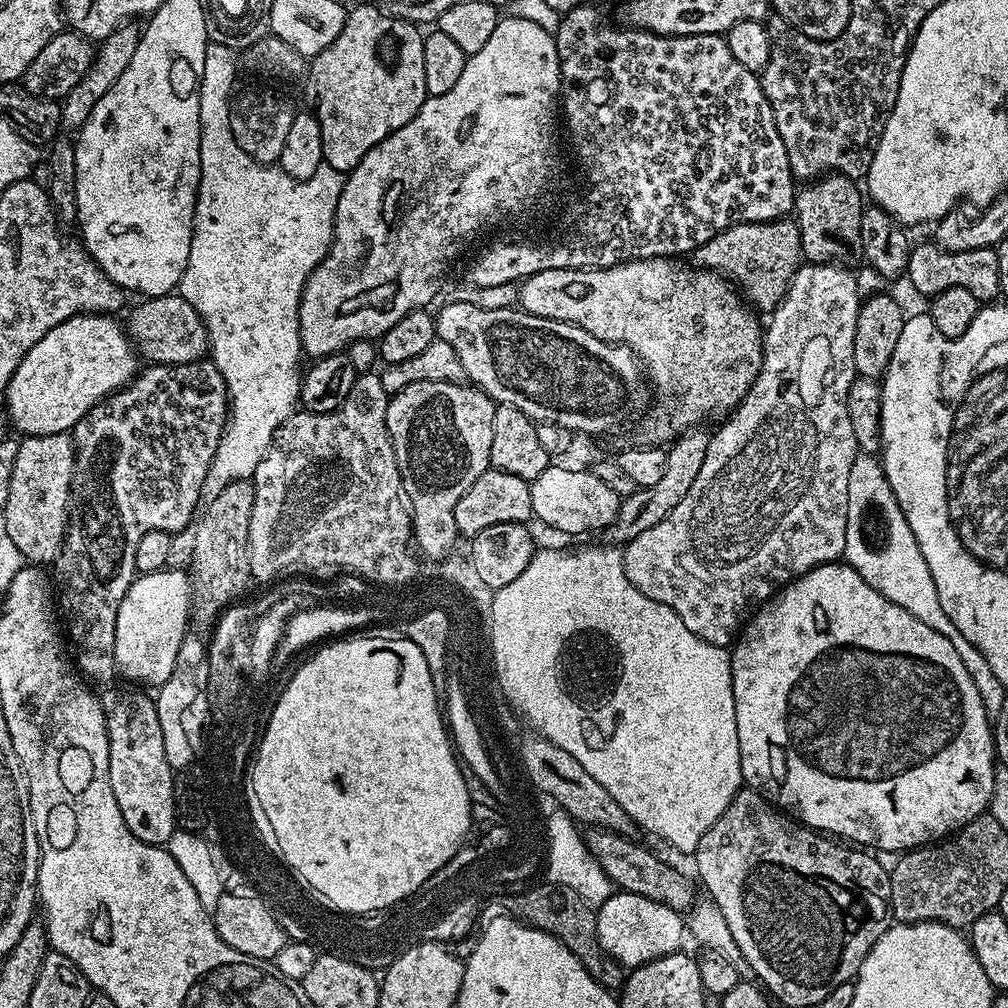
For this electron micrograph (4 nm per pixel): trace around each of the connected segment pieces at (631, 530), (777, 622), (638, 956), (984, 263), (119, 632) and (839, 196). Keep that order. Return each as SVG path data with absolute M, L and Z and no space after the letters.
M697 426L689 428L687 432L681 433L675 440L671 441L667 449L666 471L662 473L662 478L654 486L637 488L634 494L623 497L620 502L620 509L610 522L602 530L603 543L608 546L623 546L640 540L640 535L645 530L650 530L650 526L658 526L682 498L686 498L690 486L694 486L694 478L698 478L702 470L702 461L706 458L706 450L710 439L709 433L703 427Z
M833 562L812 568L805 576L797 576L792 583L784 585L772 599L765 600L753 612L752 619L744 625L739 633L738 639L731 649L730 659L732 661L734 710L736 711L736 725L738 726L738 750L740 751L740 765L744 775L743 783L751 788L752 791L760 793L769 804L783 810L785 813L791 814L801 825L807 826L821 834L827 834L829 837L839 838L841 841L851 842L856 846L863 846L868 850L881 848L884 852L903 854L909 849L939 842L951 836L952 833L959 832L961 828L965 828L974 818L978 818L989 811L991 795L994 794L994 774L998 767L996 752L992 748L992 726L988 712L984 709L982 698L978 694L978 686L974 686L974 678L970 678L970 674L966 674L966 666L962 662L958 650L954 650L954 646L950 646L950 642L945 636L938 634L938 630L926 626L926 622L922 622L918 618L914 618L914 614L910 614L910 610L902 610L902 606L890 602L890 598L878 594L878 590L874 590L874 586L867 584L846 562Z
M613 891L612 895L606 898L603 905L595 909L596 929L598 930L598 942L610 954L623 964L625 969L641 968L646 962L654 962L671 952L681 951L680 944L686 940L686 920L679 912L675 912L670 906L662 902L654 902L650 898L642 898L642 894L633 892Z
M934 242L916 244L909 254L906 279L912 283L912 288L920 296L936 297L951 287L962 287L970 290L974 298L980 302L992 302L1000 296L998 286L998 254L995 248L982 250L962 250L948 252L939 248Z
M169 567L163 572L145 572L132 581L122 606L118 606L118 626L114 634L114 658L119 675L136 686L159 686L165 684L174 674L176 661L181 659L180 647L184 644L184 631L190 628L190 603L192 601L192 582L187 571Z
M825 174L805 183L797 191L794 219L800 225L800 250L809 264L839 264L853 266L861 263L863 244L861 223L866 196L855 179L839 174Z

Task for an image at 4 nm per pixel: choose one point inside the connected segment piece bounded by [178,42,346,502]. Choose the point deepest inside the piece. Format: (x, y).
(258, 234)

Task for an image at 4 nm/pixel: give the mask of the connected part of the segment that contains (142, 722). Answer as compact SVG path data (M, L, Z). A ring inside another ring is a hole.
M124 686L128 688L112 688L108 693L103 693L102 703L104 706L104 717L106 718L106 734L108 735L108 745L110 746L110 790L114 790L114 798L118 798L118 810L122 810L122 818L126 822L126 826L130 830L130 834L134 838L138 838L147 844L157 846L167 845L172 833L177 831L178 823L176 818L176 798L178 788L172 785L172 776L174 770L166 760L165 747L163 746L162 725L158 723L158 710L156 709L156 701L150 695L147 696L147 691L141 690L136 686Z

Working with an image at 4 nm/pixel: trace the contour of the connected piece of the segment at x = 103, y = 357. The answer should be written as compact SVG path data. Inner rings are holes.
M85 314L71 316L66 322L54 326L50 334L46 334L18 362L18 370L10 378L6 389L8 405L6 411L11 427L20 431L24 436L45 436L59 432L71 433L76 423L92 409L99 400L120 391L132 383L138 375L136 360L138 353L132 346L131 340L123 323L116 321L112 314Z

